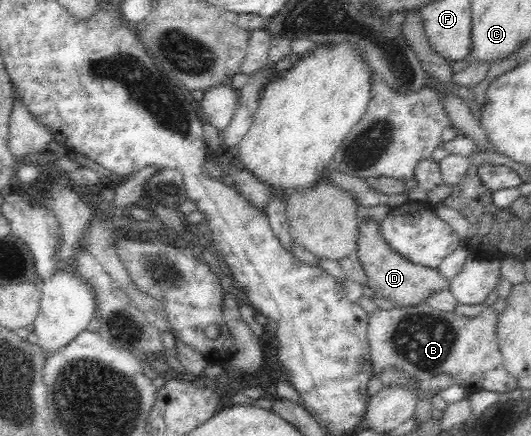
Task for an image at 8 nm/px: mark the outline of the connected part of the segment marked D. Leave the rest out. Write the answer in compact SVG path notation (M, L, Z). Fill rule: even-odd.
M370 217L358 219L357 251L358 260L366 272L367 285L375 295L384 299L391 299L401 307L408 307L414 303L424 302L428 295L440 289L448 290L450 279L442 277L437 268L416 265L412 261L396 253L380 233L381 224Z

